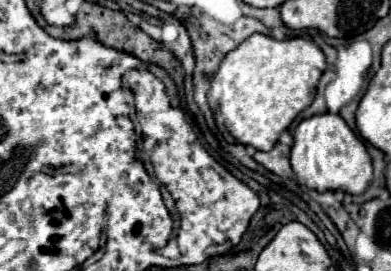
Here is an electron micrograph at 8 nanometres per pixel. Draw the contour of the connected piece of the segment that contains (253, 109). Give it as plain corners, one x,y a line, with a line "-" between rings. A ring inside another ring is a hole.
253,34
231,50
211,80
207,102
215,114
217,126
231,142
271,150
281,132
311,102
327,62
321,48
303,38
275,40
265,34

